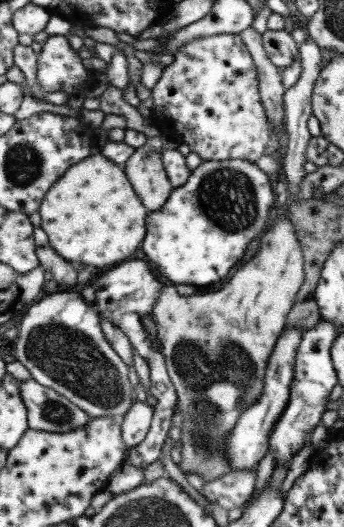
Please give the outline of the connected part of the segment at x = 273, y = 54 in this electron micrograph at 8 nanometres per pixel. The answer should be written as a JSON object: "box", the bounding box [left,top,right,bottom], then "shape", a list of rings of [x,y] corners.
{"box":[260,28,298,68],"shape":[[[288,28],[277,31],[266,30],[260,35],[263,50],[271,64],[285,68],[296,60],[298,45],[288,33]]]}

